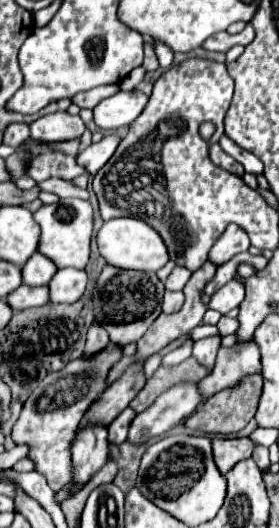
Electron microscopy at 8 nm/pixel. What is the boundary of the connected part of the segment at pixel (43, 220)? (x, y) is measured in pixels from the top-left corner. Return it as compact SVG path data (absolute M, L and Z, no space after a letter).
M60 199L60 203L54 205L42 205L34 213L36 223L42 229L38 251L46 257L50 257L58 267L74 267L84 269L90 261L90 241L92 241L92 229L94 229L94 217L92 217L92 205L84 199Z

